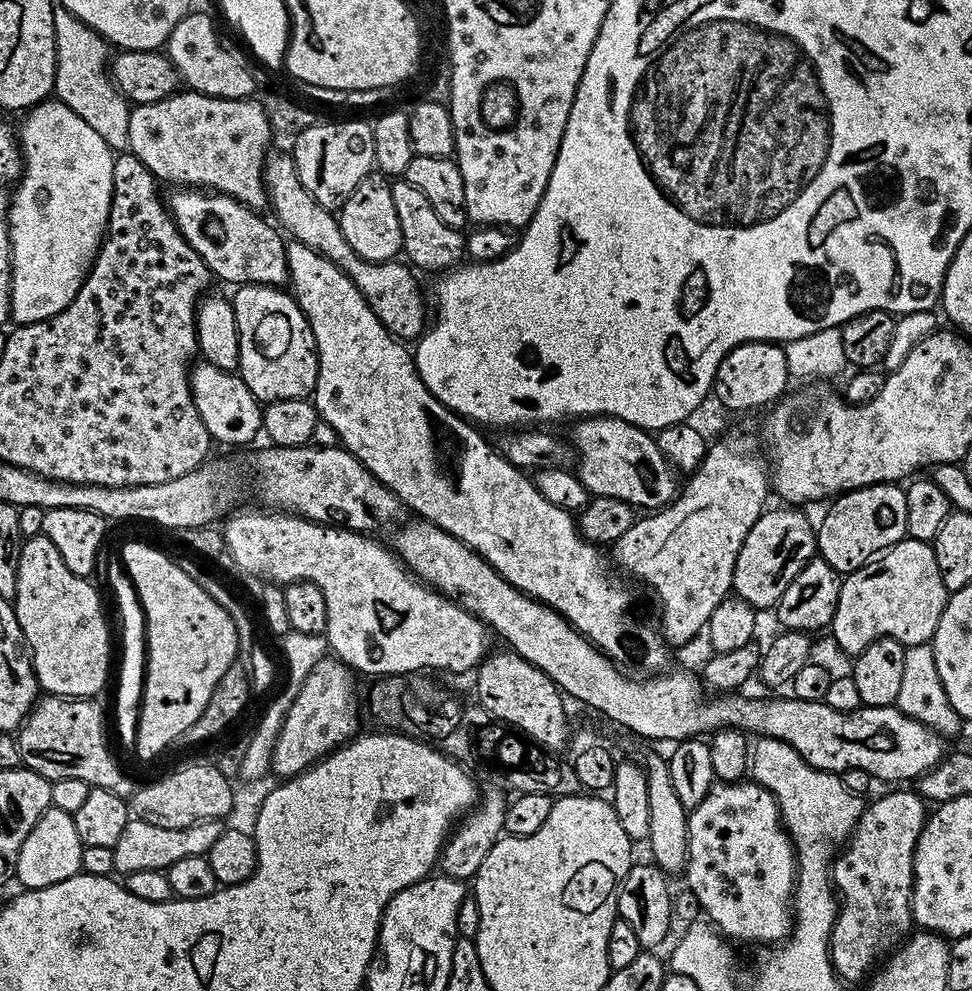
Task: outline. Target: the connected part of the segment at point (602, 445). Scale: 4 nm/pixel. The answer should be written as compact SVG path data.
M585 416L577 419L572 426L570 443L575 448L578 457L574 473L582 486L592 496L618 498L637 509L648 508L644 510L666 508L676 499L678 495L678 484L676 488L677 469L673 468L667 458L664 457L662 450L656 444L656 436L651 431L639 428L622 418L614 418L613 416Z

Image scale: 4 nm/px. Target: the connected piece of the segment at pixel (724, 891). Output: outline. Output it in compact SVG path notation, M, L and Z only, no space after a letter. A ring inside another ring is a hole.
M751 779L713 783L700 805L688 812L688 858L682 876L688 879L686 888L698 898L701 913L709 916L711 927L721 937L741 940L744 944L764 944L760 946L783 941L794 923L790 905L794 900L797 871L796 847L784 828L778 802L770 790Z

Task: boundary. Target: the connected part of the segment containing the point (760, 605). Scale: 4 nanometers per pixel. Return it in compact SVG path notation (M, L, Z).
M796 506L764 511L758 522L750 526L750 534L746 534L742 550L738 550L731 591L754 609L775 609L782 594L786 594L786 586L790 586L802 566L809 564L817 555L816 528L813 521L811 524L800 512L803 511Z

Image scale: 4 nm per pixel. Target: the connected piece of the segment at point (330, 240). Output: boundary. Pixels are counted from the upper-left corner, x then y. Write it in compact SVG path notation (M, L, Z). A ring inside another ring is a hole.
M287 151L274 152L264 162L264 186L268 189L270 209L276 215L275 223L289 237L292 235L291 239L295 243L310 246L310 250L330 258L334 266L341 268L354 282L354 286L358 286L362 298L366 298L370 310L374 310L378 322L386 326L389 334L404 342L415 341L425 331L426 320L424 324L424 296L412 277L413 269L407 263L400 264L396 260L379 264L354 254L354 250L350 250L350 242L346 242L346 237L342 235L337 213L331 208L323 208L314 194L302 186L296 162Z

